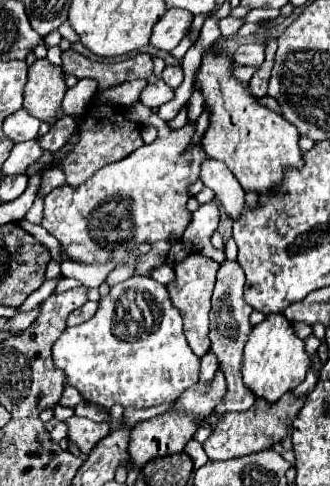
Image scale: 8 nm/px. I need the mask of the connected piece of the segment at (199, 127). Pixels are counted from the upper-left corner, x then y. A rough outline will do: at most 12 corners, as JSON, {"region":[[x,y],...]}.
{"region":[[204,109],[196,121],[194,144],[202,140],[209,125],[210,112]]}

